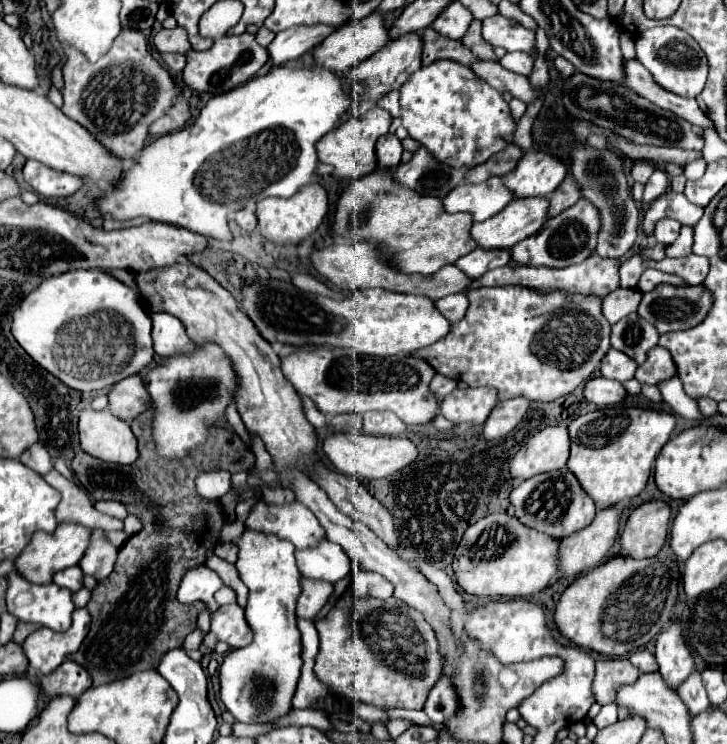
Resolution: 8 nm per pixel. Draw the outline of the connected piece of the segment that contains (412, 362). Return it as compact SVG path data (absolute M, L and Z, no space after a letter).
M297 349L281 361L283 375L293 383L301 397L309 397L315 407L331 417L341 413L393 411L407 425L429 423L437 415L435 395L429 391L429 381L435 371L419 359L407 355L369 357L351 349Z

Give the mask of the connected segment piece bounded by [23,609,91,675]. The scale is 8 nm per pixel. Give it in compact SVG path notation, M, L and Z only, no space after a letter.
M75 609L73 625L67 631L57 633L47 627L33 631L23 643L29 667L39 671L41 675L47 675L57 669L69 653L75 653L79 649L81 641L89 631L89 621L91 617L87 609Z

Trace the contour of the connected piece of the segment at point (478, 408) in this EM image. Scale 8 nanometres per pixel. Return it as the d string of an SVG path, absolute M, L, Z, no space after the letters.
M493 387L455 389L441 403L441 415L455 425L459 423L483 425L495 403L497 403L497 389Z

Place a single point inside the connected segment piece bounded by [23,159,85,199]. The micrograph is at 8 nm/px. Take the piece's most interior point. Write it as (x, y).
(47, 182)

